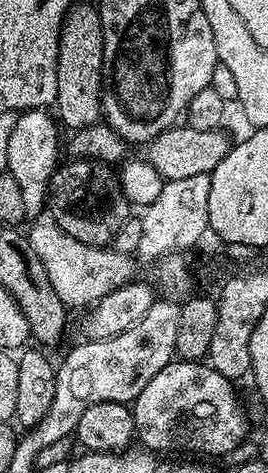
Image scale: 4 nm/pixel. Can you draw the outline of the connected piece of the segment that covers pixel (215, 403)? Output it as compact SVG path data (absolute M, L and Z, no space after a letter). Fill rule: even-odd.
M173 360L166 364L166 368L162 368L162 372L158 372L158 376L154 376L154 380L150 380L150 384L146 384L146 388L142 388L142 392L138 392L135 402L131 403L132 419L136 425L136 438L139 445L149 452L155 452L160 456L180 456L185 450L185 455L196 456L192 454L228 454L231 450L236 450L244 442L244 437L248 434L248 418L244 415L244 406L240 403L240 398L236 395L233 379L222 376L222 372L214 372L214 368L205 364L200 360Z

